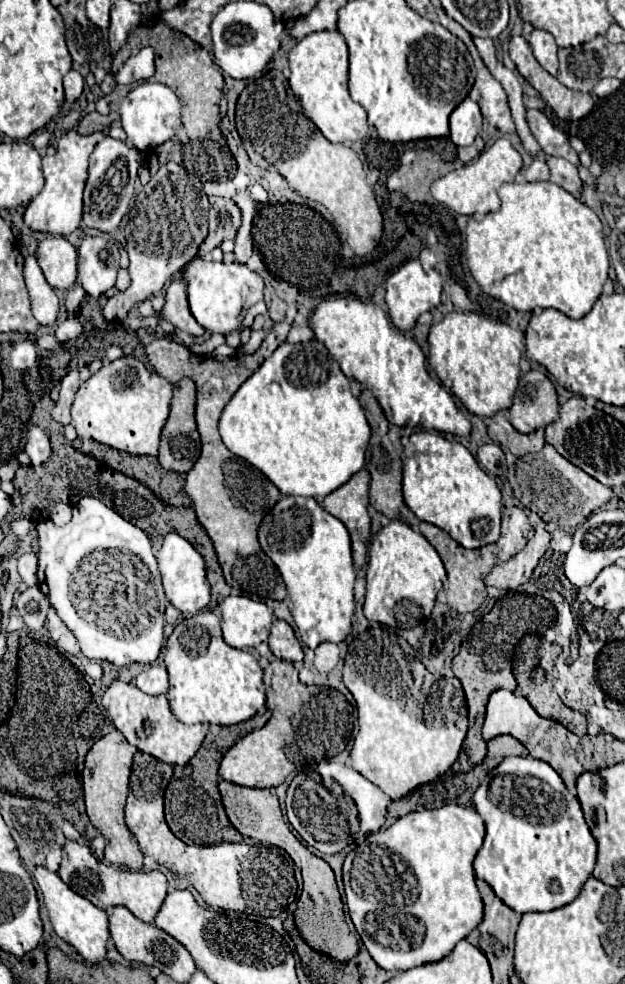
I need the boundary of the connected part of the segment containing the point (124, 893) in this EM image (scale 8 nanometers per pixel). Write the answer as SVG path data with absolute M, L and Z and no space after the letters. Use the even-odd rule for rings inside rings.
M68 840L64 844L64 856L58 870L58 876L62 882L66 882L76 894L90 900L94 906L108 910L112 906L126 906L136 918L144 922L154 922L154 916L158 914L164 898L166 898L166 876L158 870L152 872L132 872L132 870L120 870L116 866L108 866L100 862L94 852L88 846L82 846L78 842Z

